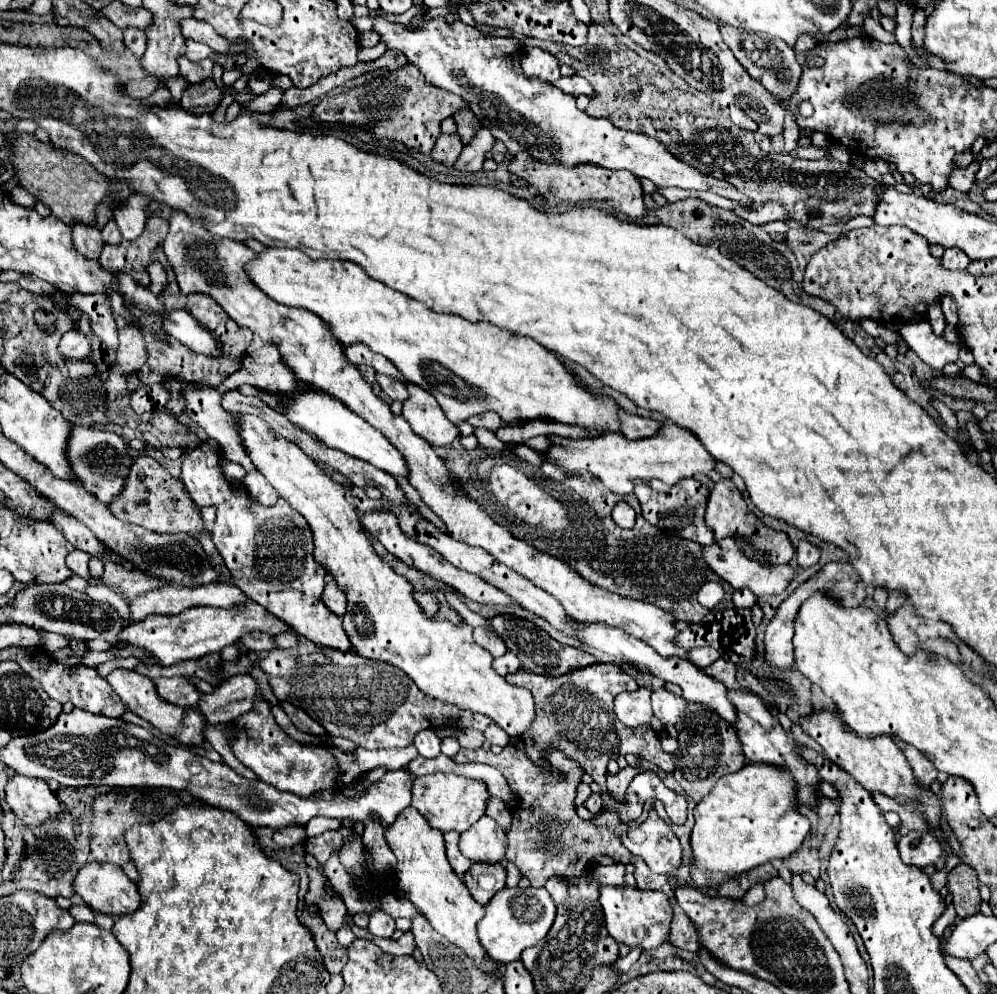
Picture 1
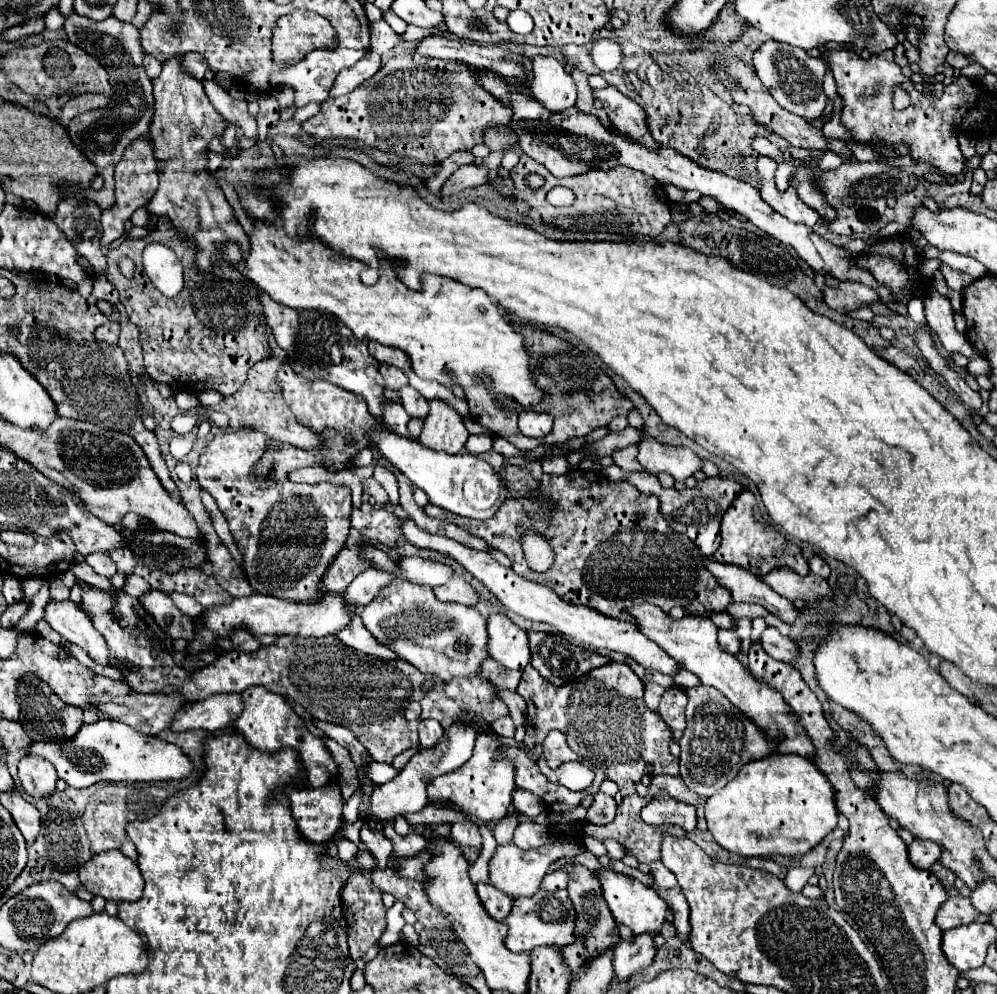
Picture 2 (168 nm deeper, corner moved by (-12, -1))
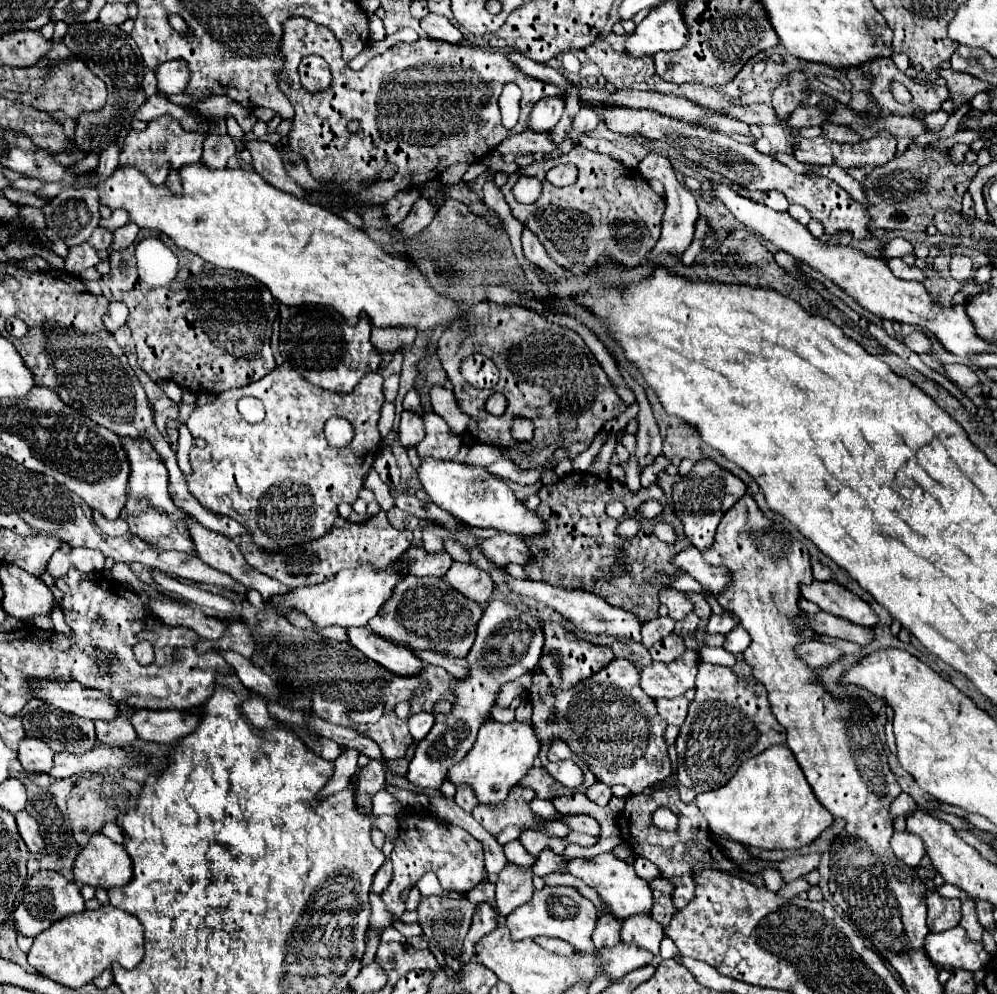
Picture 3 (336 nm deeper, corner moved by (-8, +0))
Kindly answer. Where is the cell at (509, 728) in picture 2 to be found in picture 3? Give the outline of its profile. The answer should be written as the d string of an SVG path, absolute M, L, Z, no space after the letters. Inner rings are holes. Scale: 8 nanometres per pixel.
M494 705L492 707L492 719L494 721L500 721L500 723L510 723L514 719L514 711L510 707L500 707L500 705Z

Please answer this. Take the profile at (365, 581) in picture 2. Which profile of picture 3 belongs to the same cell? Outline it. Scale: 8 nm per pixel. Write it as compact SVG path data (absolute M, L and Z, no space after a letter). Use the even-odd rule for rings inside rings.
M410 547L410 551L404 553L402 559L410 559L408 575L416 575L416 577L424 577L424 575L444 577L454 561L446 551L428 553L426 549L416 549L416 547Z

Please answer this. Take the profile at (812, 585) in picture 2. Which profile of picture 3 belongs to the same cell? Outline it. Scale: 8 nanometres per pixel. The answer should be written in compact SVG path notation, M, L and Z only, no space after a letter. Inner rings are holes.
M814 581L812 585L802 587L802 597L816 603L822 611L832 613L836 617L844 617L852 623L874 627L878 623L878 615L872 611L872 607L848 591L846 587L834 583L834 581Z

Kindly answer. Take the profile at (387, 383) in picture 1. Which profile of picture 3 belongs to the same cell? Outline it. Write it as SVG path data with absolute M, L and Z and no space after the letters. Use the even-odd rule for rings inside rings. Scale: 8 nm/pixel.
M404 411L402 419L400 419L398 433L400 433L400 445L404 449L416 447L424 439L424 421L422 421L422 417L418 417L416 413Z

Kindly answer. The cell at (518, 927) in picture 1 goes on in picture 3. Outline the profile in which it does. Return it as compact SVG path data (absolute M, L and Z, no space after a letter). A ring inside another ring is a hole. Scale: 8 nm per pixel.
M542 887L540 891L534 891L534 897L522 905L516 907L516 911L512 911L512 915L508 915L506 919L506 927L512 933L512 939L526 939L526 937L558 937L568 941L574 949L580 951L594 951L594 943L590 939L594 925L596 925L596 907L590 899L582 897L576 889L572 887Z

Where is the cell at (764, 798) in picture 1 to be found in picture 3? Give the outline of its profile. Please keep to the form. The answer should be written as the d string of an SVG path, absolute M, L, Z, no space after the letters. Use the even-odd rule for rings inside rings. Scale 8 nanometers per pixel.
M774 745L748 759L720 789L696 797L700 813L716 835L760 849L800 849L810 845L834 817L816 799L800 765L786 745Z

